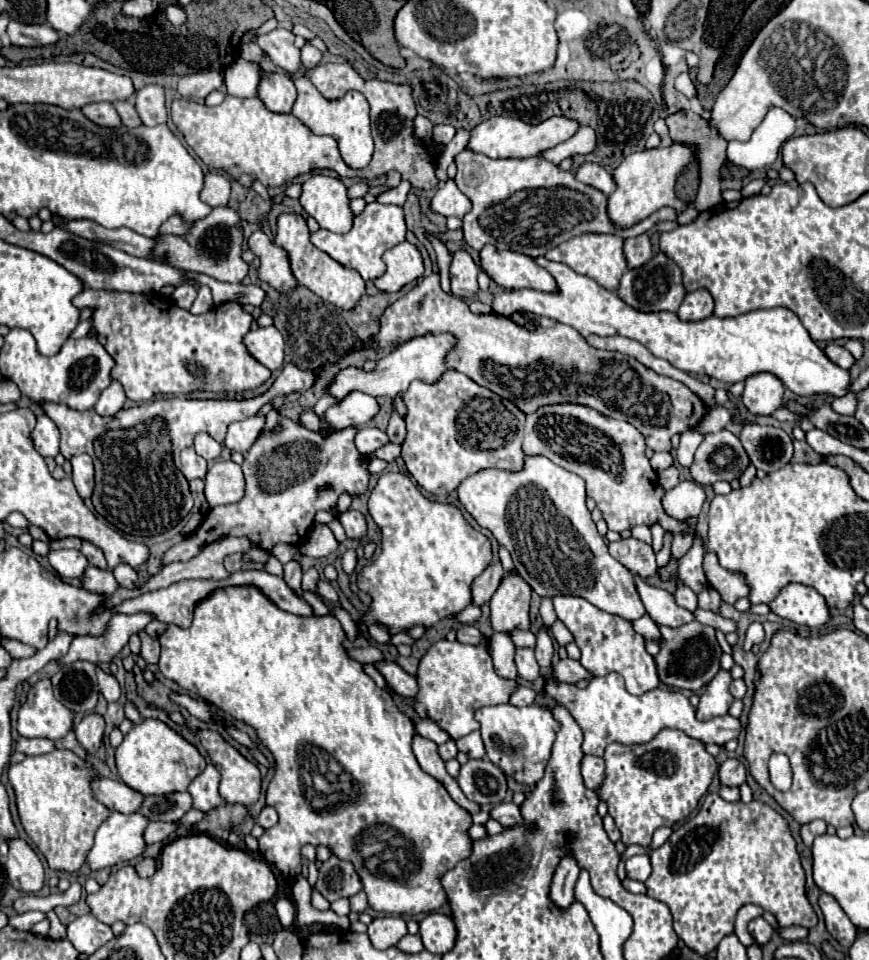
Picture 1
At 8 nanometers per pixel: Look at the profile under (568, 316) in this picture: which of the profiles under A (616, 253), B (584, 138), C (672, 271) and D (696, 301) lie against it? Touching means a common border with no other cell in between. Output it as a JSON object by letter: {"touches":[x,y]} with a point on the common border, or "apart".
{"A":{"touches":[580,273]},"B":"apart","C":{"touches":[640,309]},"D":{"touches":[692,320]}}

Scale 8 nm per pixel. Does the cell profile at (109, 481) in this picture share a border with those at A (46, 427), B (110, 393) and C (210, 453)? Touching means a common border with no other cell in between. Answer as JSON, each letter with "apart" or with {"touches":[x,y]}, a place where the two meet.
{"A":{"touches":[55,425]},"B":{"touches":[108,415]},"C":{"touches":[208,434]}}

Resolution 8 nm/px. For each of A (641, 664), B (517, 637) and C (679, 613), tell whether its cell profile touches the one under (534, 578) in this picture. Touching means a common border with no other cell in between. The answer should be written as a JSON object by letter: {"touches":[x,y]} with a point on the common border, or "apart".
{"A":{"touches":[593,605]},"B":"apart","C":{"touches":[644,606]}}

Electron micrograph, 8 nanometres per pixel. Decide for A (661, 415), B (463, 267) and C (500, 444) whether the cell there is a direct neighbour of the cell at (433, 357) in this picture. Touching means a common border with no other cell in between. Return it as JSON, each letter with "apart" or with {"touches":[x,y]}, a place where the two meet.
{"A":{"touches":[438,334]},"B":"apart","C":{"touches":[425,380]}}

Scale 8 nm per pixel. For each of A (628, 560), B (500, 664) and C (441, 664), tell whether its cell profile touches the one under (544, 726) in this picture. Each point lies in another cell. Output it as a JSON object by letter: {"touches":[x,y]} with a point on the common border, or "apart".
{"A":"apart","B":"apart","C":{"touches":[482,707]}}

